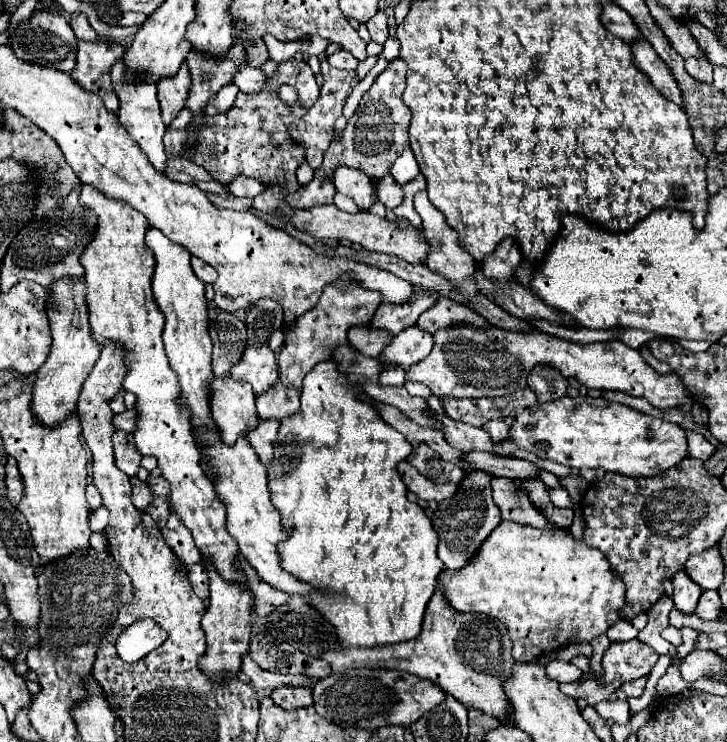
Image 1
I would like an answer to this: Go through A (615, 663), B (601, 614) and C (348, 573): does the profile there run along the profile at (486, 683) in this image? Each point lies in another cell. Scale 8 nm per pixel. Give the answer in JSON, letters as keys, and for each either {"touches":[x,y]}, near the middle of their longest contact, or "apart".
{"A":"apart","B":{"touches":[482,614]},"C":{"touches":[397,642]}}

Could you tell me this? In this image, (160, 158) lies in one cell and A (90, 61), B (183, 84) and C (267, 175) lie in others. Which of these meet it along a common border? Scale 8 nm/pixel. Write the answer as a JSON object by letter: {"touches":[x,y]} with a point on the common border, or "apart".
{"A":{"touches":[113,87]},"B":{"touches":[159,106]},"C":{"touches":[163,144]}}

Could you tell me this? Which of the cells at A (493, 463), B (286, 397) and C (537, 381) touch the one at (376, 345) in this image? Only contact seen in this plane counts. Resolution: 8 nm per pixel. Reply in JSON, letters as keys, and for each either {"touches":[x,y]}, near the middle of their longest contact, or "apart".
{"A":"apart","B":"apart","C":"apart"}

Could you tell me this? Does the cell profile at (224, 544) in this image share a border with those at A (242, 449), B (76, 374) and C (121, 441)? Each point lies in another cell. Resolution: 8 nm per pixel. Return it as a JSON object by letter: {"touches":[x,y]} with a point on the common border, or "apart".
{"A":{"touches":[225,514]},"B":{"touches":[87,316]},"C":{"touches":[135,446]}}

